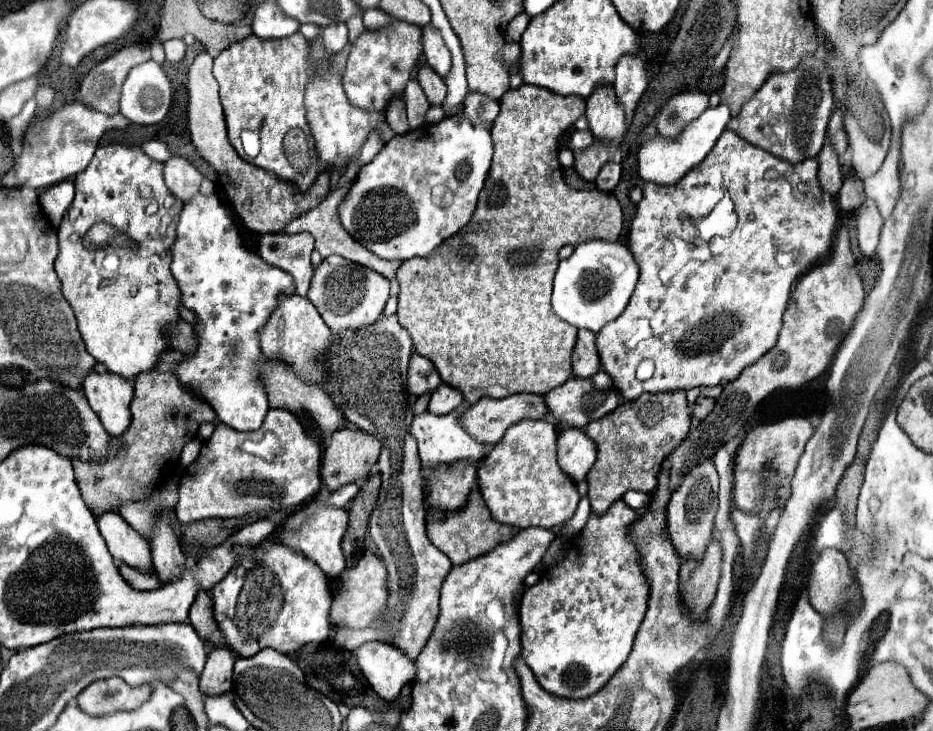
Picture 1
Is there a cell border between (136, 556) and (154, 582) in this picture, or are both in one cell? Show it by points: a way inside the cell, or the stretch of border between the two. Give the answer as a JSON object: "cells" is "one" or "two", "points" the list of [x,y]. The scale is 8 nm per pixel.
{"cells":"two","points":[[123,564],[131,565],[132,567],[136,567],[136,569],[140,569],[140,571],[145,572],[152,569]]}

